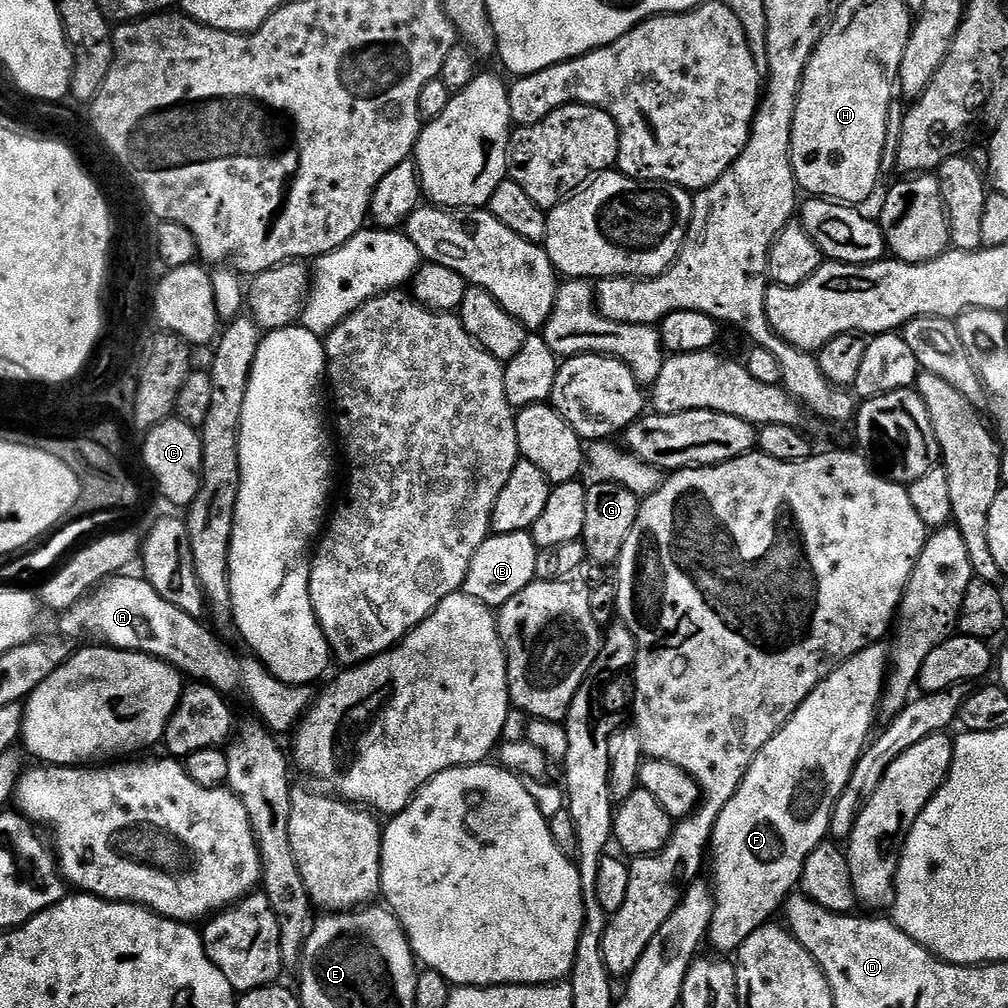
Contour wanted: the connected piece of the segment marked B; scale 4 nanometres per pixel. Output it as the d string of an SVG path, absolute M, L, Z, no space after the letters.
M531 531L489 535L488 539L482 542L482 546L478 546L478 550L471 553L470 559L472 561L469 562L468 568L466 564L466 571L462 576L464 595L488 605L493 610L499 610L506 602L510 602L510 598L514 598L514 594L521 592L526 586L530 586L536 579L537 551L537 546L532 541Z

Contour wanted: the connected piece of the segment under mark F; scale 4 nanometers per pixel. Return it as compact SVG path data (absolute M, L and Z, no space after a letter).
M873 642L858 654L854 654L844 661L843 664L833 668L832 673L802 701L796 713L776 731L774 738L770 738L770 742L766 742L766 746L762 746L762 750L756 755L754 762L748 768L748 772L742 778L734 798L730 798L730 802L726 802L726 810L722 810L722 814L718 814L718 822L714 826L714 834L710 845L710 868L712 864L713 876L711 876L711 879L714 881L716 905L714 906L714 918L710 922L707 935L710 944L712 940L713 946L720 951L717 953L735 953L736 949L742 946L742 942L746 942L746 938L750 938L750 934L754 934L754 930L758 930L762 924L769 923L775 917L772 915L779 908L781 911L782 905L787 901L788 897L797 891L800 875L806 866L806 858L810 858L810 850L814 850L814 846L821 844L829 835L828 827L830 826L830 818L832 817L834 806L838 802L842 790L846 790L846 782L850 782L850 774L854 774L854 766L873 735L872 723L875 722L876 716L878 717L880 712L880 698L884 695L886 673L890 667L889 649L887 647L883 648L882 645L883 643Z

